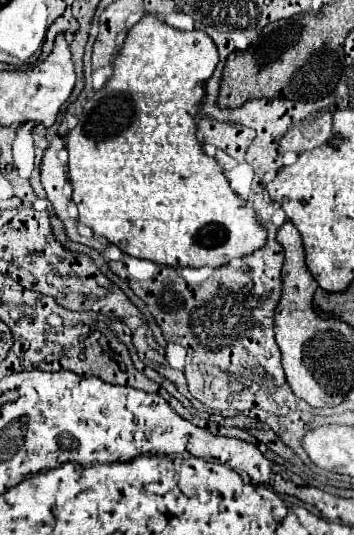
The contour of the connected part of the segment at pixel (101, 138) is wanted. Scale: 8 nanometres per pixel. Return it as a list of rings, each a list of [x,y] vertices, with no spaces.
[[[143,16],[141,22],[137,22],[125,38],[123,48],[119,50],[115,62],[113,62],[113,76],[111,80],[99,90],[95,92],[93,98],[87,100],[83,114],[79,116],[79,124],[67,134],[67,150],[69,150],[69,180],[73,186],[73,196],[71,200],[77,204],[79,208],[79,222],[89,226],[93,230],[95,236],[103,236],[107,238],[111,244],[119,246],[121,252],[133,256],[133,258],[145,258],[151,260],[155,264],[165,264],[165,266],[191,266],[191,268],[201,268],[201,266],[211,266],[211,268],[219,268],[225,266],[229,260],[237,258],[237,256],[247,256],[253,250],[261,248],[267,240],[267,232],[265,228],[257,222],[253,208],[241,200],[239,196],[235,196],[229,188],[227,178],[223,176],[223,168],[215,162],[215,158],[209,158],[203,152],[203,146],[197,142],[195,132],[195,116],[197,116],[197,102],[201,102],[201,94],[205,94],[205,90],[201,90],[201,86],[205,86],[205,78],[209,78],[209,74],[213,74],[215,66],[219,62],[219,54],[217,54],[217,46],[213,44],[213,40],[201,32],[201,30],[193,30],[193,32],[181,32],[175,30],[171,26],[167,26],[165,22],[159,22],[153,16]]]

